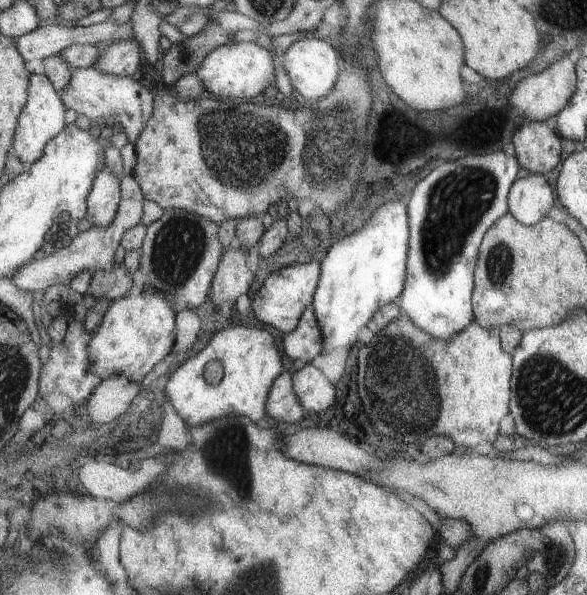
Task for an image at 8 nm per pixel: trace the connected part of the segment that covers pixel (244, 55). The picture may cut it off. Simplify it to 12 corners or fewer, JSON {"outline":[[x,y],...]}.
{"outline":[[228,41],[194,74],[204,94],[252,98],[274,83],[270,54]]}

